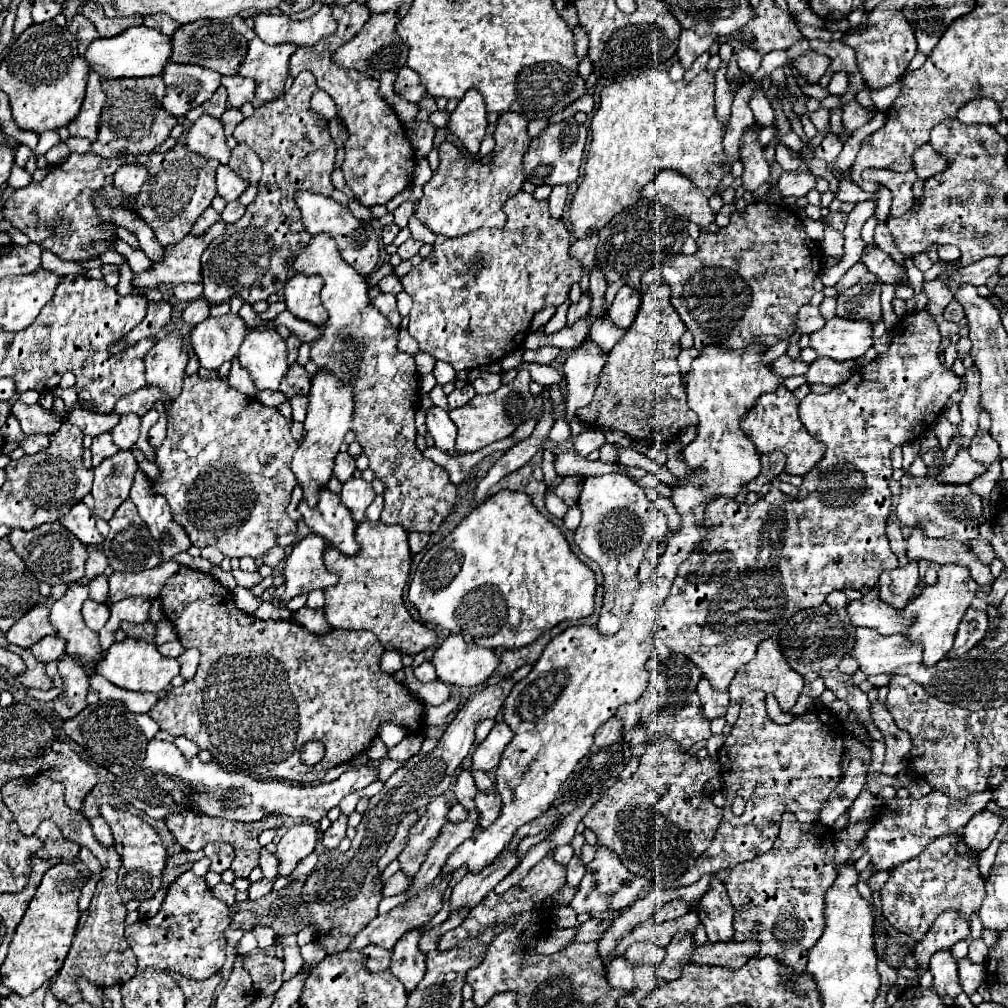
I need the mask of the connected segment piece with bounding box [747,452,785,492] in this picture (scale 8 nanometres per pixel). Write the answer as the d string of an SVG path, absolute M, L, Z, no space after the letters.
M771 452L767 456L763 456L763 466L761 466L761 474L747 486L747 490L751 492L759 492L763 484L771 482L773 478L777 478L785 468L785 454L783 452Z

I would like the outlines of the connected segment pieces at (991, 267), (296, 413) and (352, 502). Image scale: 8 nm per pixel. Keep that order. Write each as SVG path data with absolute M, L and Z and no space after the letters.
M987 256L985 260L979 260L979 262L975 262L975 264L957 268L957 272L953 272L953 274L951 274L951 280L949 280L949 290L951 290L951 294L955 296L957 290L959 290L963 284L973 284L973 286L985 284L987 278L997 272L999 262L1001 262L1001 258L997 258L997 256Z
M293 396L291 402L291 408L293 408L293 420L295 422L305 422L305 416L307 416L307 406L309 406L309 400L307 396Z
M351 478L349 482L343 484L341 502L353 512L353 518L357 522L365 520L365 510L373 502L373 498L375 498L375 492L371 484L365 482L363 478Z

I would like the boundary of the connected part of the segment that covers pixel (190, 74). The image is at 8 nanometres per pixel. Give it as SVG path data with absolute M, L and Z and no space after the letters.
M175 64L165 66L165 110L173 116L187 116L195 106L207 102L221 86L221 74L207 70L197 64Z

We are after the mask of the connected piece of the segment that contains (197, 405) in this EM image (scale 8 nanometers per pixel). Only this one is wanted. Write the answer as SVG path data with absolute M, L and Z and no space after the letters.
M199 374L185 376L183 390L175 400L169 400L157 386L143 386L131 394L125 394L113 412L145 416L157 402L163 402L167 410L167 436L159 448L155 448L155 464L159 466L159 478L149 480L151 490L167 498L173 520L181 524L193 546L215 546L225 556L263 556L273 546L289 546L295 540L297 526L287 516L285 508L291 502L295 488L295 476L289 468L297 450L297 440L291 436L291 418L279 414L277 408L263 406L251 396L231 388L227 380L201 378Z

